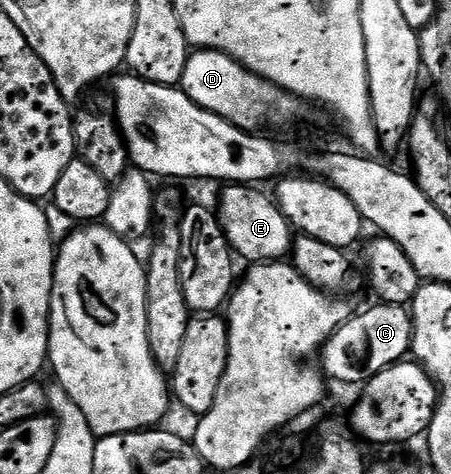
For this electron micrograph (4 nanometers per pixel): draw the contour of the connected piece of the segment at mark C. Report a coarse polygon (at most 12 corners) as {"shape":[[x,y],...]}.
{"shape":[[373,302],[319,353],[330,381],[364,385],[413,347],[413,313]]}

